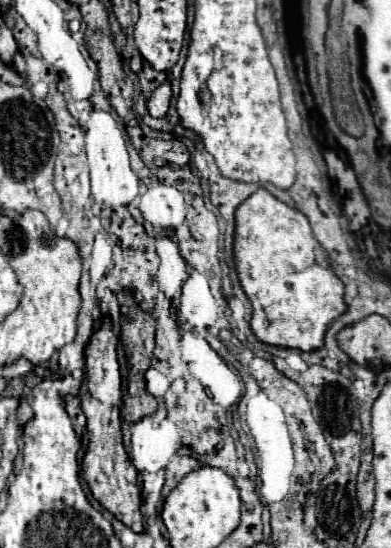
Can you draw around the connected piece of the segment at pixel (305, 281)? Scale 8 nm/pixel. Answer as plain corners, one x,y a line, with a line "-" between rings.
258,187
248,199
244,199
236,209
236,231
234,231
234,261
240,285
252,303
252,331
268,345
296,347
302,351
312,351
322,347
324,333
336,317
346,311
344,285
334,275
330,265
320,265
314,261
318,241
314,239
308,219
294,207
288,207
264,187

